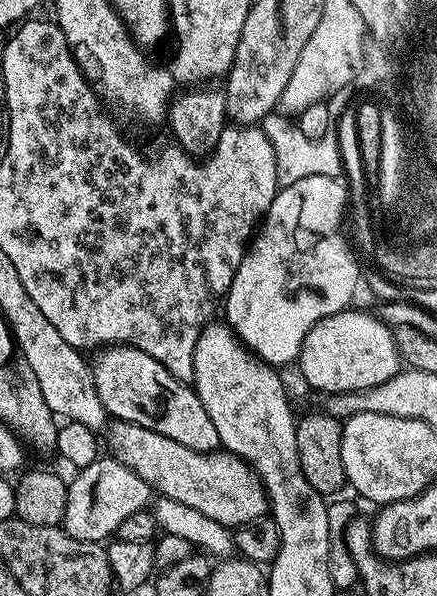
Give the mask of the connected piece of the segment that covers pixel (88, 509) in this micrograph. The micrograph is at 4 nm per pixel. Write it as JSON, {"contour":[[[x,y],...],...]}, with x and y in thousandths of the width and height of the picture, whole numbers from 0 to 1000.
{"contour":[[[256,763],[224,765],[217,777],[174,789],[169,807],[156,809],[158,831],[144,886],[183,908],[238,909],[265,896],[268,888],[300,864],[325,859],[346,832],[339,810],[307,787],[297,787]]]}

